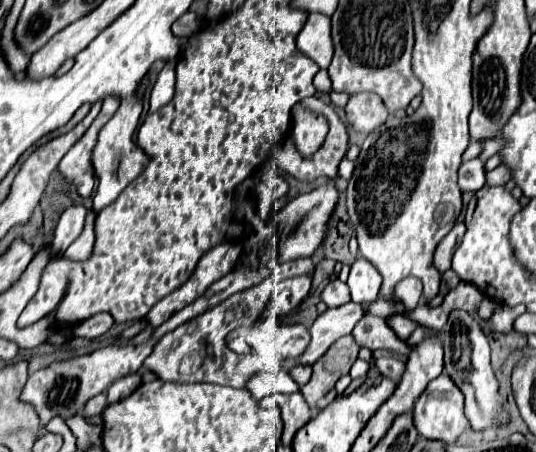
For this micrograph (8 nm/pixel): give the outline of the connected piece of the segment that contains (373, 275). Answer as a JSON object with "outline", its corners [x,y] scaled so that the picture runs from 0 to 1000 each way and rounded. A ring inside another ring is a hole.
{"outline":[[[670,569],[651,604],[651,639],[655,639],[655,657],[662,670],[696,670],[707,662],[707,639],[711,639],[715,613],[711,604],[677,569]]]}

